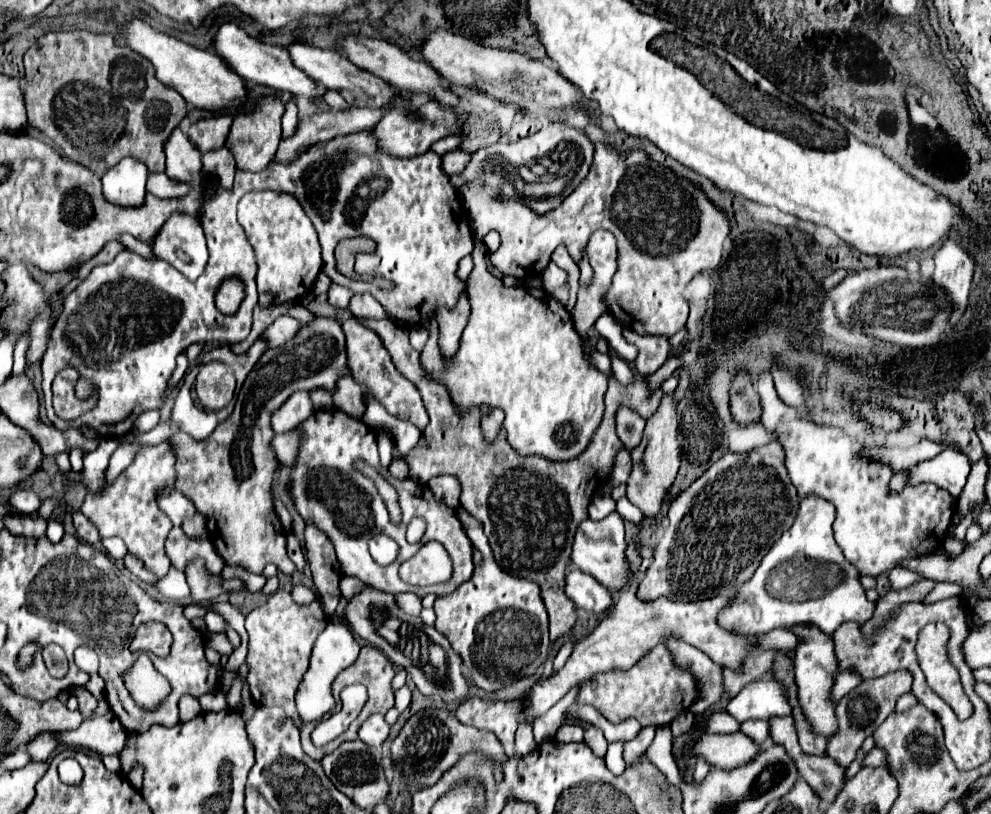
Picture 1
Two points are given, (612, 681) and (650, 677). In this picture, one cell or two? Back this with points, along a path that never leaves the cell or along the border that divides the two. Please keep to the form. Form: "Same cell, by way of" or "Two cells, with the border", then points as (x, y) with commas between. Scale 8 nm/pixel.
Same cell, by way of (631, 681)

